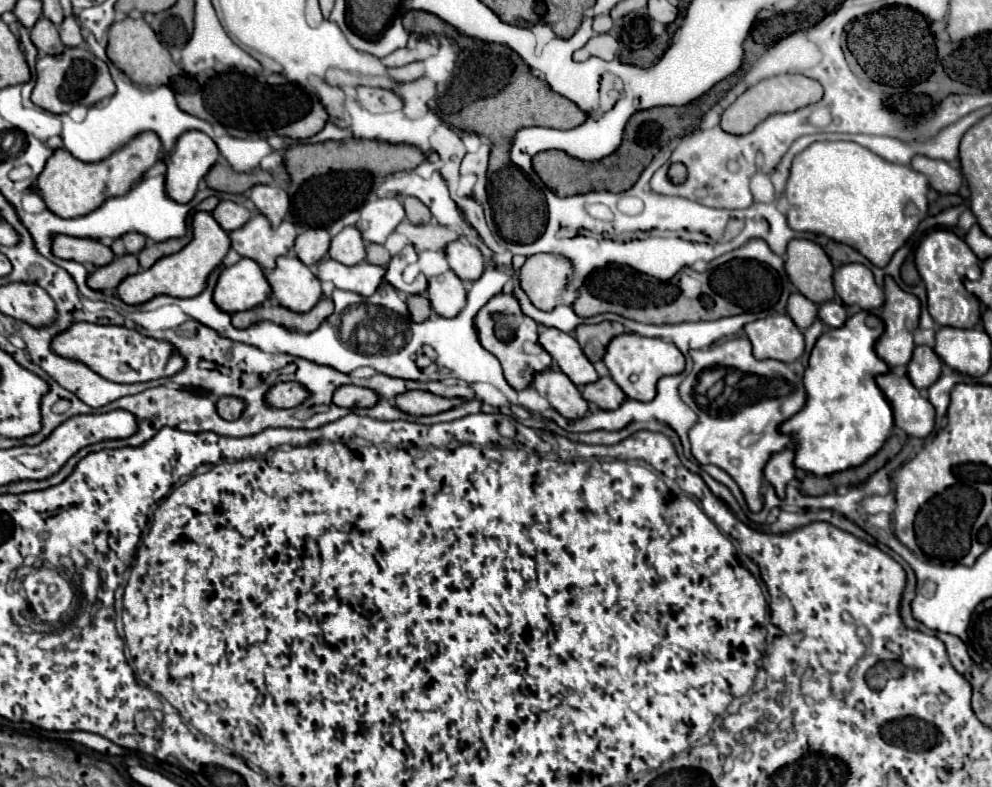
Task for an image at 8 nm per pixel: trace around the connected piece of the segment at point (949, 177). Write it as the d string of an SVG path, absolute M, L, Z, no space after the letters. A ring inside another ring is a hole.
M916 155L912 159L912 169L924 173L930 181L930 187L938 193L958 193L962 185L962 171L948 161L942 159L930 159L924 155Z

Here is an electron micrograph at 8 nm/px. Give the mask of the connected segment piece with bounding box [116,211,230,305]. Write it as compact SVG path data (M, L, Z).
M198 211L194 215L194 219L192 219L192 227L194 227L194 237L192 237L192 241L180 253L162 257L150 269L144 269L144 271L140 271L136 275L130 275L130 277L126 277L118 285L116 293L118 293L118 297L124 303L128 303L128 305L140 305L140 303L146 303L146 301L154 299L156 295L196 297L196 295L200 295L206 289L208 275L222 263L224 255L230 249L230 237L218 225L218 221L212 217L212 213Z

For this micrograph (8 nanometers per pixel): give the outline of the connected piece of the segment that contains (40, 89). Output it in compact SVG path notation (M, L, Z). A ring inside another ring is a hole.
M66 47L62 55L44 55L36 63L36 85L32 91L32 103L50 113L68 113L74 105L94 105L116 93L116 85L110 77L108 65L98 59L90 49Z

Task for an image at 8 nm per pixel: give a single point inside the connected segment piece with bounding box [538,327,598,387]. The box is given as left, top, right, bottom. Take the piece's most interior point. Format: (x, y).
(564, 349)

